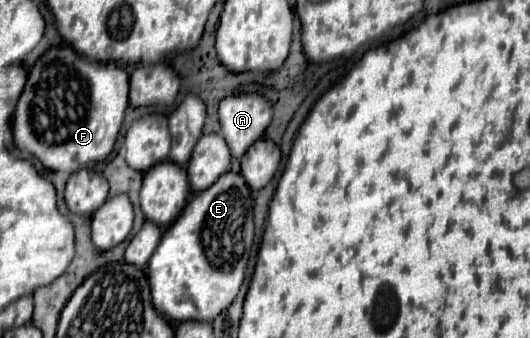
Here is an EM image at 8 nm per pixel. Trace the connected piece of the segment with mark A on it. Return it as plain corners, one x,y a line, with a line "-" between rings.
258,93
230,95
220,101
222,137
234,159
242,159
244,151
264,135
272,119
272,105

